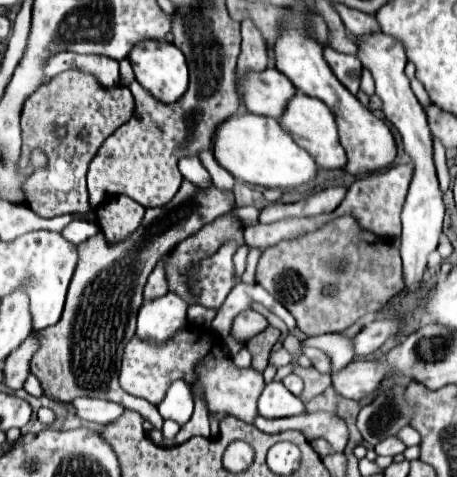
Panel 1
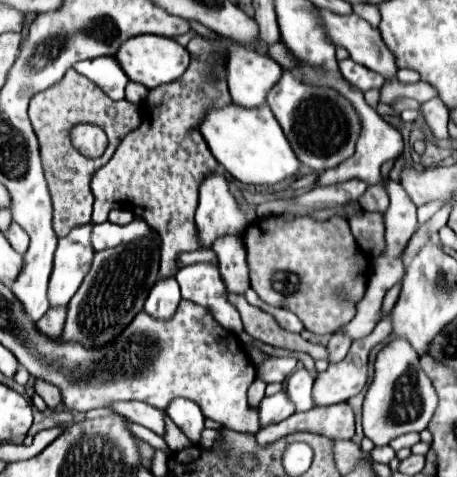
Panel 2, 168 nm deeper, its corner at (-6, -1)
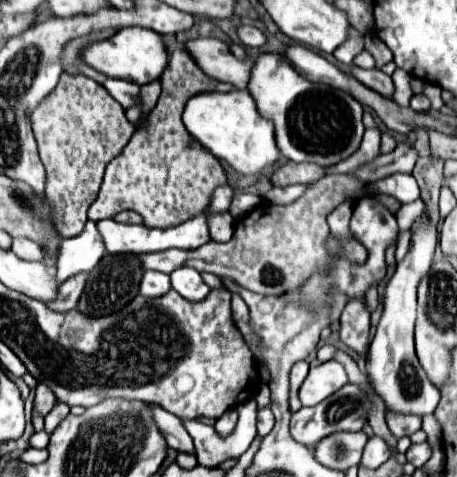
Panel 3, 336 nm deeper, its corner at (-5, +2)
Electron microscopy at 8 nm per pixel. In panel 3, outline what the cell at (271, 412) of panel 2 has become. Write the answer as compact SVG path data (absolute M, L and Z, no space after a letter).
M271 408L259 410L259 414L257 414L257 434L267 436L273 430L273 422L275 422L275 418L273 418Z

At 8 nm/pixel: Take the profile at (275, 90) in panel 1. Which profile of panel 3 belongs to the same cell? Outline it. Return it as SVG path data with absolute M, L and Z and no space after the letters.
M195 38L185 42L185 50L195 64L211 78L219 82L231 82L235 88L245 90L253 60L237 60L229 46L217 38Z

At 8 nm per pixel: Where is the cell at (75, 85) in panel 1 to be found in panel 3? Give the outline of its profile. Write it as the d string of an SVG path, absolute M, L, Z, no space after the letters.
M61 74L55 90L31 112L31 124L35 140L39 144L39 156L47 172L45 196L53 206L57 230L61 232L63 238L81 234L87 222L87 208L97 198L105 166L125 148L135 128L125 118L125 110L119 106L119 102L113 100L113 96L109 96L109 92L101 84L97 84L87 76L71 76L71 74Z

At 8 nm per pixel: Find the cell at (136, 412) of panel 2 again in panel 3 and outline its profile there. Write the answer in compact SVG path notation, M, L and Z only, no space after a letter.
M153 406L153 418L159 426L159 430L163 432L169 448L175 448L179 452L187 452L187 454L195 454L195 446L193 446L193 438L187 434L187 430L183 428L181 418L177 418L175 414Z

